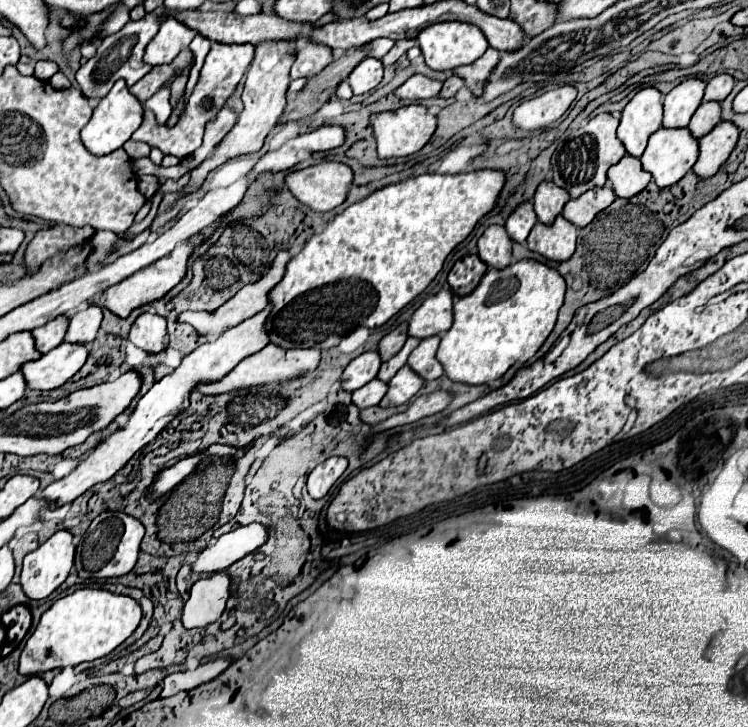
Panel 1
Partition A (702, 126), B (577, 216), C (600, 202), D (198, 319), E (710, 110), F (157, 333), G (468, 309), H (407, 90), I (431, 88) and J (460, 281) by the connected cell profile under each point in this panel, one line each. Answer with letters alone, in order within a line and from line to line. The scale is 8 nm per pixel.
A E
B C
D
F
G
H I
J

